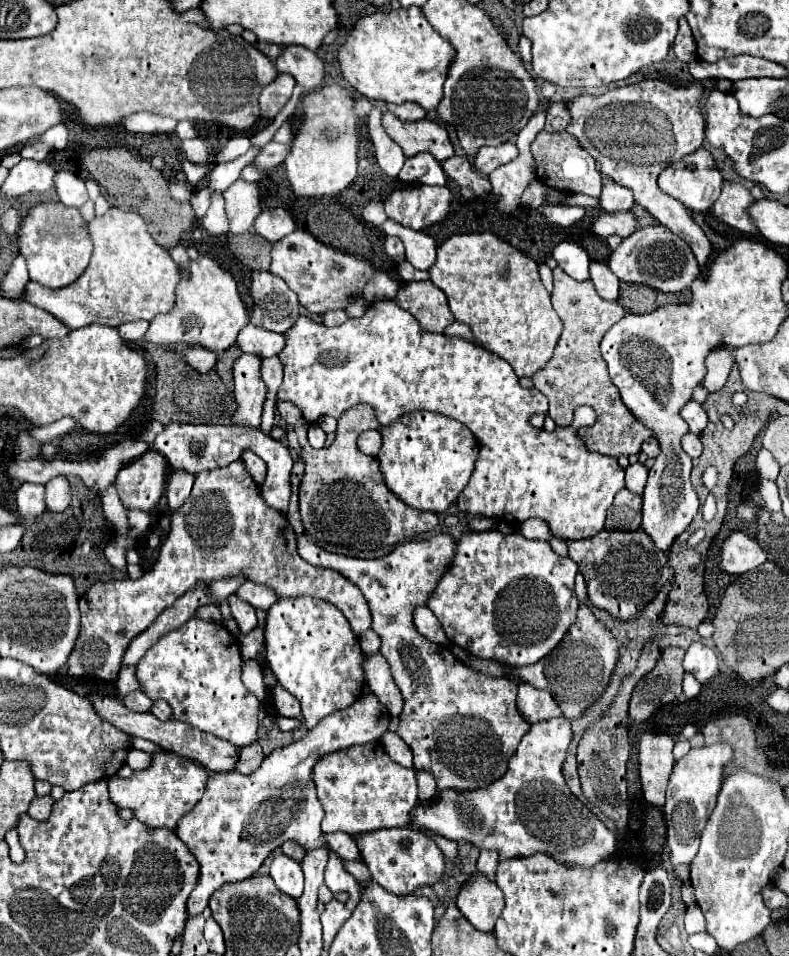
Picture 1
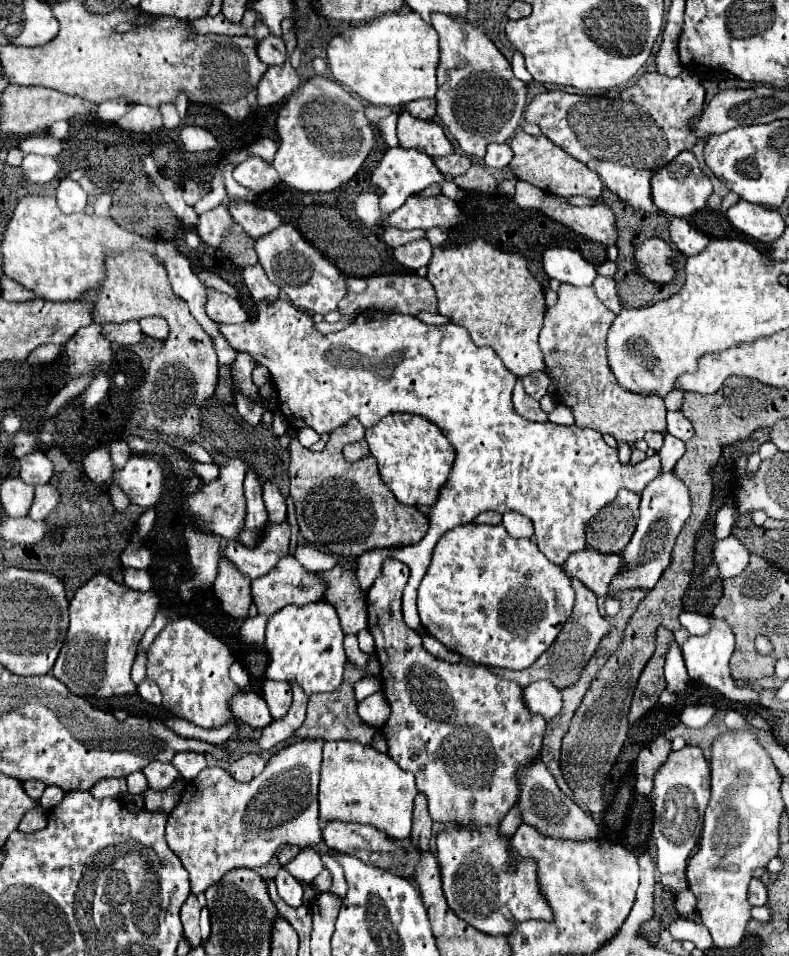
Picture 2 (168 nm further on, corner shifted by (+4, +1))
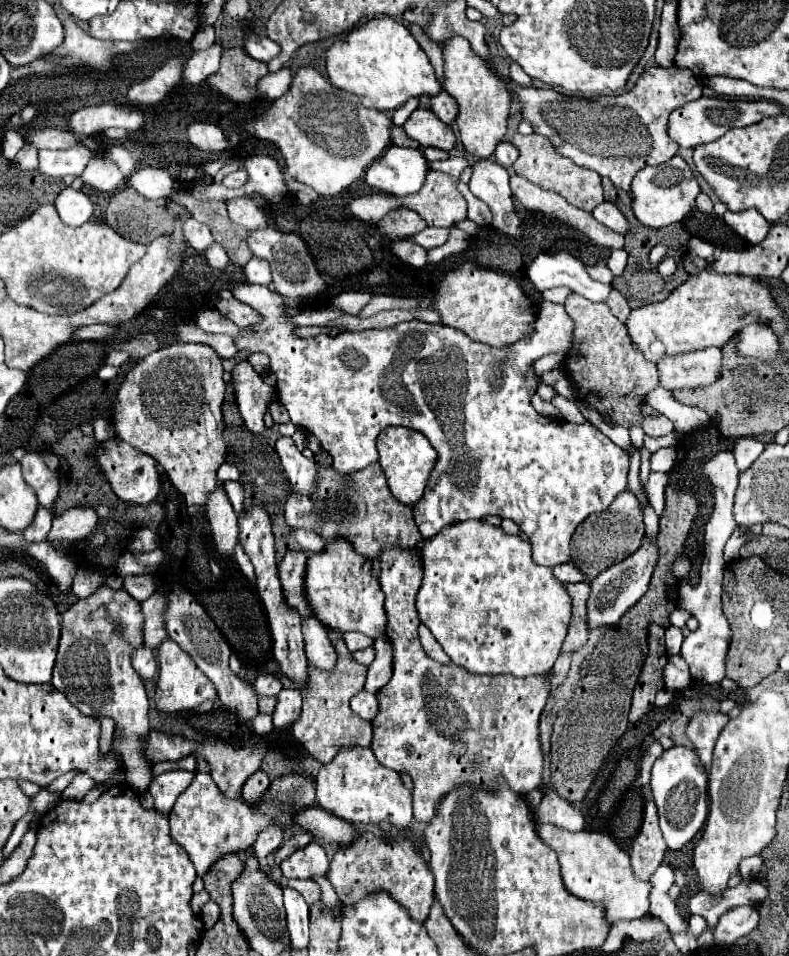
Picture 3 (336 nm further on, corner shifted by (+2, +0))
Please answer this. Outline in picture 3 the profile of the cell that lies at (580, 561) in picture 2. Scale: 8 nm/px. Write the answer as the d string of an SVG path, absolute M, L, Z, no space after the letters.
M561 563L561 565L553 567L553 577L559 583L563 583L563 585L567 585L567 583L579 583L579 581L585 579L583 573L579 573L577 567L575 565L569 565L569 563Z

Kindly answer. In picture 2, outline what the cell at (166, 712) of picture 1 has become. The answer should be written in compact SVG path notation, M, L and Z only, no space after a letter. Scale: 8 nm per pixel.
M143 680L139 686L137 686L137 692L143 700L147 700L151 706L161 706L161 692L157 688L155 682L151 680Z

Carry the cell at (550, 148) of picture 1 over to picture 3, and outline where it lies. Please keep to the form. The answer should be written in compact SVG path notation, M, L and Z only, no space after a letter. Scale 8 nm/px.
M531 133L531 135L515 135L513 137L513 143L517 145L519 149L519 159L513 163L513 169L517 175L529 179L531 183L543 187L543 189L549 189L549 191L555 191L559 193L569 205L577 207L577 209L583 209L583 211L593 211L597 205L603 203L603 187L601 187L601 177L595 173L595 171L589 171L585 167L577 167L571 159L565 159L563 155L559 155L551 141L547 137L541 137L537 133Z

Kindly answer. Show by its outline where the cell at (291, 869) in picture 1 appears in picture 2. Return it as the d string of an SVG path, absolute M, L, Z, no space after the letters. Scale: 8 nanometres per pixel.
M279 868L279 872L275 874L275 884L277 884L277 890L279 890L279 896L293 908L297 908L301 904L301 898L303 898L303 888L301 884L297 882L297 878L293 874L289 874L285 868Z

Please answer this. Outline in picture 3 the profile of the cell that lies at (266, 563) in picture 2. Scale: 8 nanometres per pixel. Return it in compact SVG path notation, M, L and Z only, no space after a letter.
M297 529L295 531L295 539L301 545L301 549L305 553L319 553L325 549L325 539L313 531L305 531L305 529Z

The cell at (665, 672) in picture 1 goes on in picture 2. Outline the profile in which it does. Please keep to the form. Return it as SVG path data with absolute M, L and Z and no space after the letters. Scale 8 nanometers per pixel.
M659 628L657 650L655 650L653 658L647 662L647 666L641 672L641 678L637 682L631 710L629 710L629 722L639 720L651 706L655 706L659 702L659 694L667 688L665 676L663 676L663 664L665 664L665 656L667 656L667 650L671 648L673 640L675 638L673 638L671 630Z

